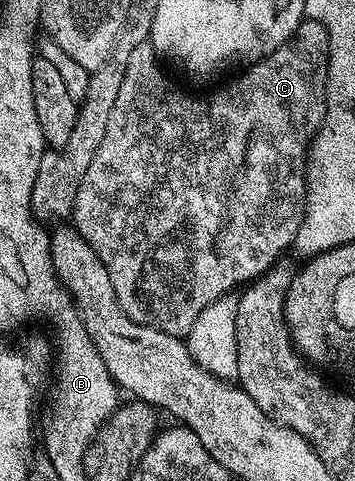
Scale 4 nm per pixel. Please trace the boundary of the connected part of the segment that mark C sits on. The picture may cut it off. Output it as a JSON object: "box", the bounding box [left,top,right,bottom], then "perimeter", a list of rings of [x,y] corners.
{"box":[73,19,330,337],"perimeter":[[[304,19],[284,45],[277,47],[277,51],[273,51],[264,61],[244,68],[231,79],[236,81],[228,80],[224,89],[208,97],[190,97],[175,89],[174,83],[163,74],[159,66],[160,58],[150,41],[141,43],[141,47],[136,47],[132,52],[129,64],[125,67],[125,80],[121,82],[121,91],[113,102],[109,124],[105,126],[105,135],[101,138],[101,147],[97,147],[97,155],[93,155],[89,171],[85,171],[81,187],[77,187],[73,210],[73,228],[85,239],[85,243],[89,243],[89,247],[93,247],[93,251],[97,251],[101,263],[105,263],[105,271],[109,271],[109,283],[113,283],[113,291],[117,291],[117,299],[129,319],[174,337],[183,337],[193,327],[193,323],[197,323],[197,315],[201,315],[209,303],[234,294],[240,287],[266,273],[282,258],[279,256],[286,249],[290,250],[294,246],[295,236],[303,222],[303,213],[307,210],[307,151],[311,148],[315,132],[321,127],[323,116],[327,114],[330,54],[329,31],[325,31],[321,23]]]}

